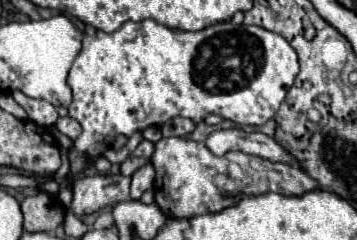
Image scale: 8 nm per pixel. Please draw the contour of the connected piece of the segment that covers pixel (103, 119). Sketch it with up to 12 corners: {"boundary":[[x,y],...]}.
{"boundary":[[261,26],[83,38],[73,176],[183,116],[265,124],[299,72]]}

